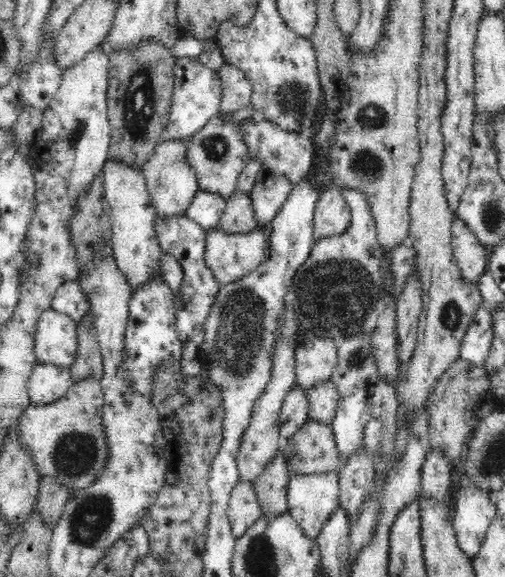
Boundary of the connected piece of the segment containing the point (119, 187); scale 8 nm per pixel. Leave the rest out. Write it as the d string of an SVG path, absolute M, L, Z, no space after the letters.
M107 160L102 170L104 175L105 198L112 207L111 244L113 255L118 268L127 276L128 282L134 290L142 287L152 277L157 275L157 268L161 264L162 250L155 238L154 223L157 210L152 204L150 193L143 171L130 168L123 162Z

